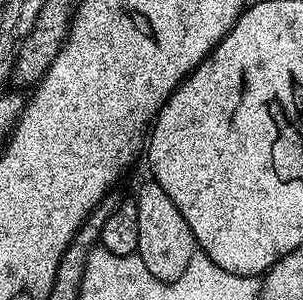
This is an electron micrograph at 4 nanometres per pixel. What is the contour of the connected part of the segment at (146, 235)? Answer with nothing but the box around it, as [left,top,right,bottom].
[134,179,198,283]

